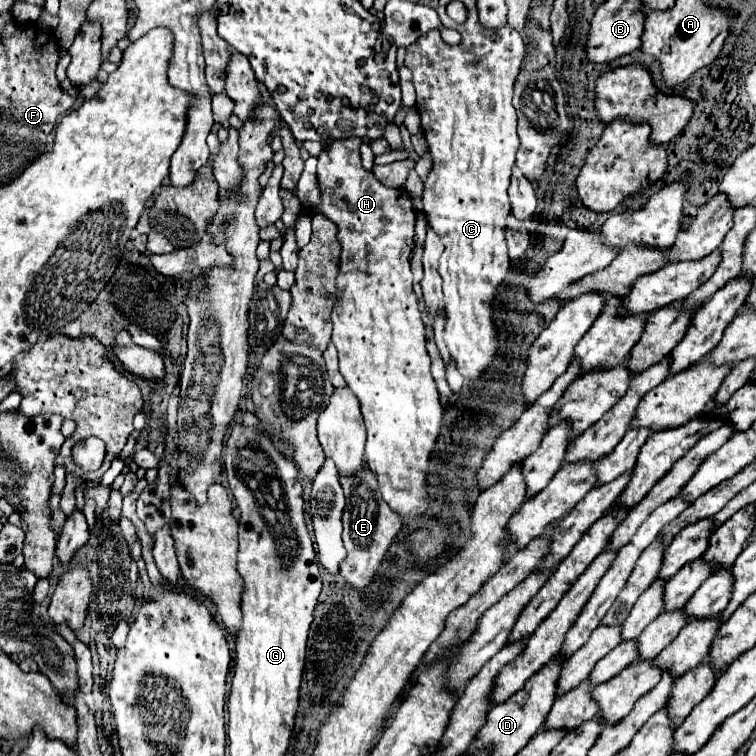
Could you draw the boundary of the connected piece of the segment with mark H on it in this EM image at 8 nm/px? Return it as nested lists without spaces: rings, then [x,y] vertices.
[[[347,138],[335,140],[333,144],[329,144],[329,152],[321,152],[317,164],[321,204],[303,208],[303,212],[309,216],[323,214],[331,222],[335,222],[339,230],[337,240],[341,244],[341,258],[337,276],[337,302],[331,312],[331,342],[339,352],[339,372],[361,402],[361,412],[367,428],[365,456],[369,468],[379,478],[383,500],[401,516],[415,520],[429,506],[429,498],[425,492],[427,472],[423,468],[429,466],[429,456],[443,422],[443,406],[439,402],[439,392],[429,370],[431,360],[425,350],[425,328],[421,322],[421,312],[417,308],[413,274],[409,268],[409,254],[415,248],[415,210],[411,206],[411,198],[403,190],[383,186],[373,176],[373,172],[367,172],[361,166],[359,146],[359,138]]]

